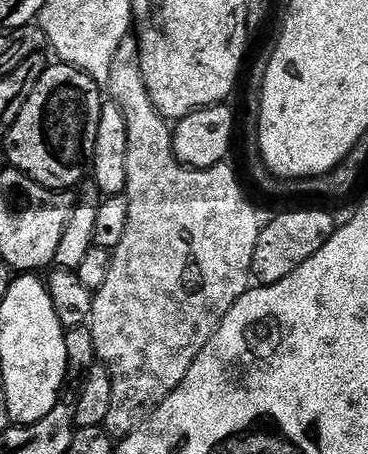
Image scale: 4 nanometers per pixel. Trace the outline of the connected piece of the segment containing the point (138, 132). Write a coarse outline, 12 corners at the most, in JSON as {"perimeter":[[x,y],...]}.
{"perimeter":[[129,34],[128,221],[92,297],[109,436],[186,378],[253,279],[231,163],[185,168]]}

